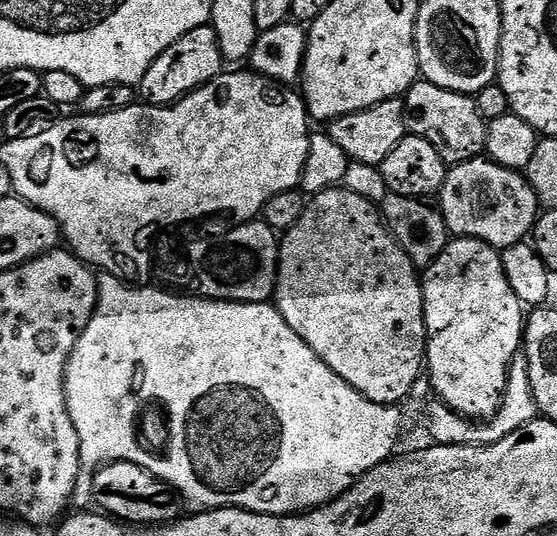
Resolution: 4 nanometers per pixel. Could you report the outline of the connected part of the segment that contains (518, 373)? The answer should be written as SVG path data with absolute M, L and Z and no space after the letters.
M524 352L516 354L508 373L507 387L495 415L487 420L464 418L453 412L440 399L431 399L422 412L422 426L435 445L440 446L490 446L516 431L531 418L537 417L535 400L529 382L528 360Z

